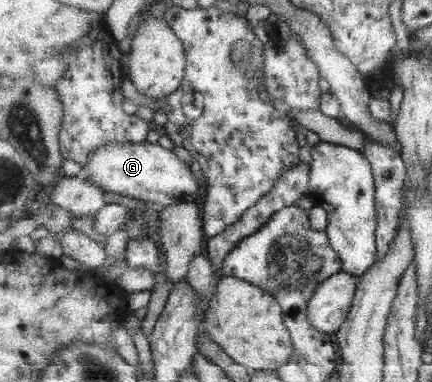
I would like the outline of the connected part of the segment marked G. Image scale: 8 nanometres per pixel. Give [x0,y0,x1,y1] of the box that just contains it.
[83,140,204,211]

